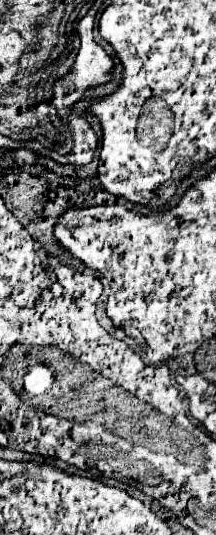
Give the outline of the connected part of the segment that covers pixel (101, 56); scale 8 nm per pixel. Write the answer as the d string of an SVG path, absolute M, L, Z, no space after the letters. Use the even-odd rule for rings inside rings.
M82 18L80 22L78 22L80 50L74 60L74 66L68 74L64 74L64 78L56 78L56 80L64 80L64 96L68 96L68 98L82 96L82 92L88 86L108 82L110 80L108 74L114 66L110 56L106 54L106 50L92 40L94 18Z

